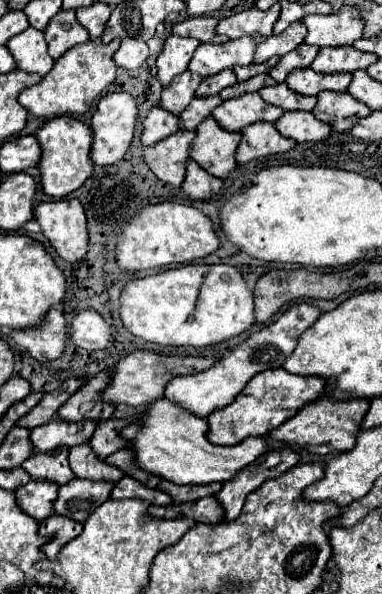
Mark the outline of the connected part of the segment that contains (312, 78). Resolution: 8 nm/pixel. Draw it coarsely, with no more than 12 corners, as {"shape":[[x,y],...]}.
{"shape":[[310,67],[288,75],[286,85],[300,95],[344,93],[350,73],[318,75]]}

